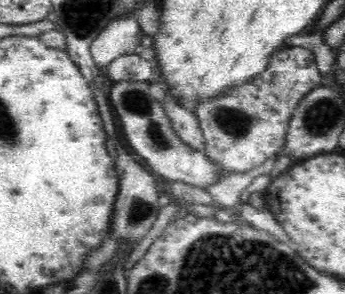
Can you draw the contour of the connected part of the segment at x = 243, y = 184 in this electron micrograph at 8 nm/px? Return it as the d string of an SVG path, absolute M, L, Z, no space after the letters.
M271 157L259 167L254 167L253 170L245 173L226 173L217 184L205 188L205 191L215 198L215 205L233 207L238 202L241 193L252 184L254 179L257 179L259 175L270 175L277 158Z

